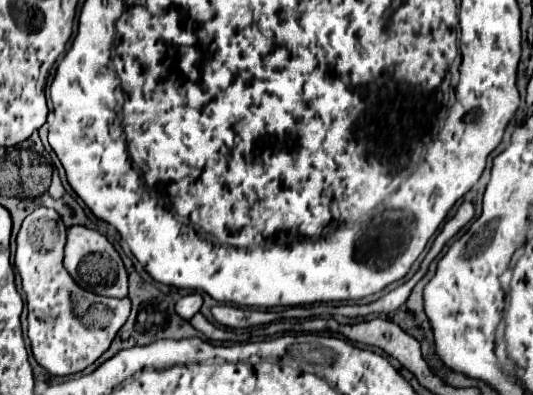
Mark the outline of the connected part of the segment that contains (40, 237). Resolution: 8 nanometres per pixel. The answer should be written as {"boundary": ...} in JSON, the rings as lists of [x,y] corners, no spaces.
{"boundary":[[[38,207],[34,209],[22,223],[22,229],[18,233],[18,249],[16,249],[16,269],[22,277],[22,287],[26,291],[28,301],[28,337],[32,345],[34,359],[52,375],[72,375],[84,371],[88,365],[92,365],[112,343],[118,329],[126,323],[130,315],[130,301],[128,299],[110,299],[110,297],[98,297],[96,293],[90,293],[82,289],[66,271],[62,259],[64,259],[64,245],[66,245],[68,229],[60,215],[54,209]]]}

